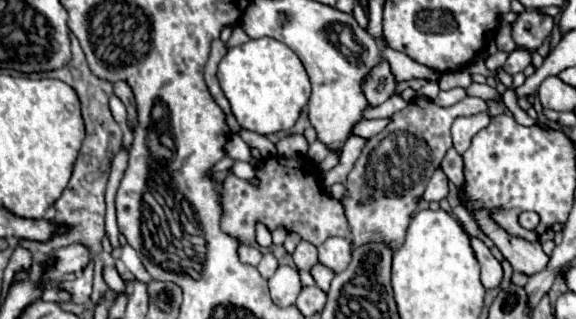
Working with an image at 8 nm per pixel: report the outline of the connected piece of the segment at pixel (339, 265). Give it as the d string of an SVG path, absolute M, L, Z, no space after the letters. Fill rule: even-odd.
M328 238L322 246L318 246L318 256L320 264L338 274L350 264L352 244L346 238Z

